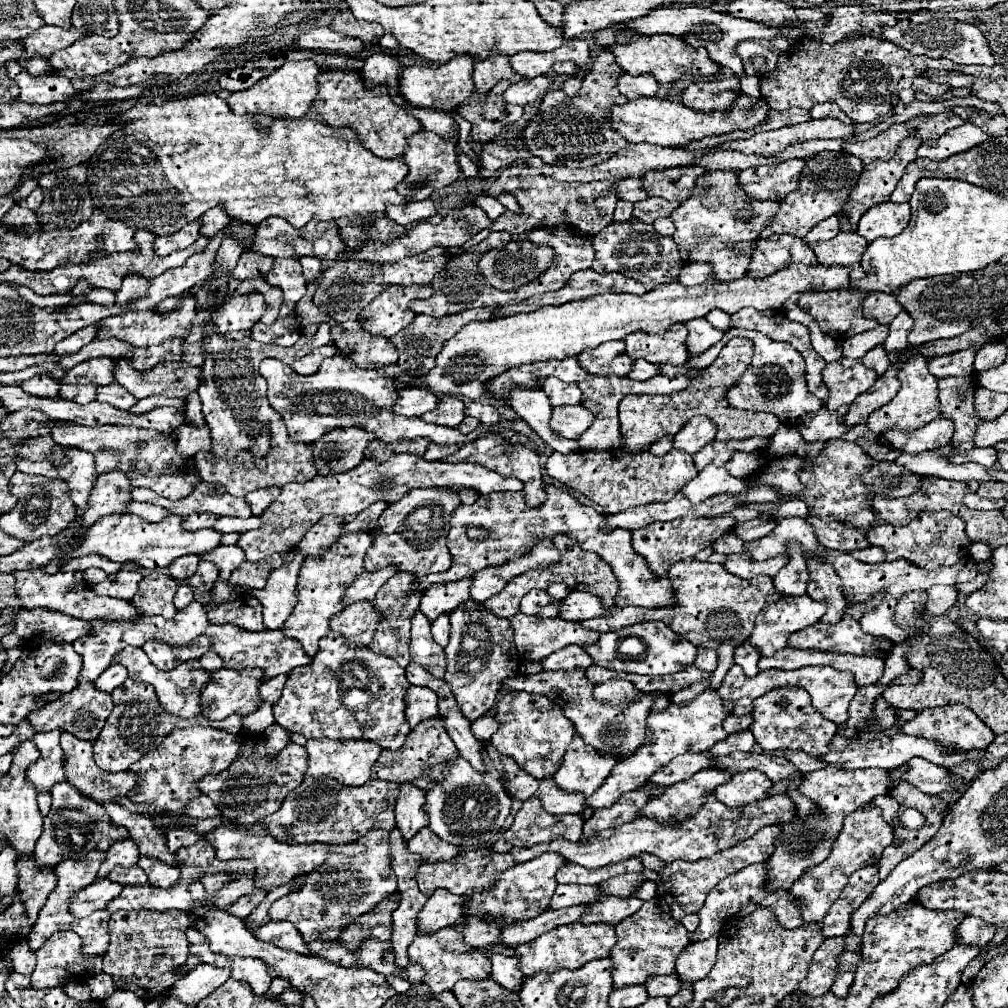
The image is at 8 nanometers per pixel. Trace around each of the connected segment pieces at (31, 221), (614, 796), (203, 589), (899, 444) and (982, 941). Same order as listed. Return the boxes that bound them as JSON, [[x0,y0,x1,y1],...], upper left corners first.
[[2,205,40,233],[586,689,734,809],[188,559,220,593],[884,419,952,455],[958,917,996,947]]

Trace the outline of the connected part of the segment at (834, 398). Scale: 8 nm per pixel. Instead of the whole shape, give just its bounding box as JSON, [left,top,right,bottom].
[822,359,876,411]

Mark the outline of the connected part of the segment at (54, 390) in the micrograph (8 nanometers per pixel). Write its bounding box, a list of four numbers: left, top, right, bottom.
[18,373,58,399]

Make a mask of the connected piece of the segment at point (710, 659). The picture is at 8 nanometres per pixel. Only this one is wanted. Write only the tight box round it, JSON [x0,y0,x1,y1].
[694,647,716,673]

